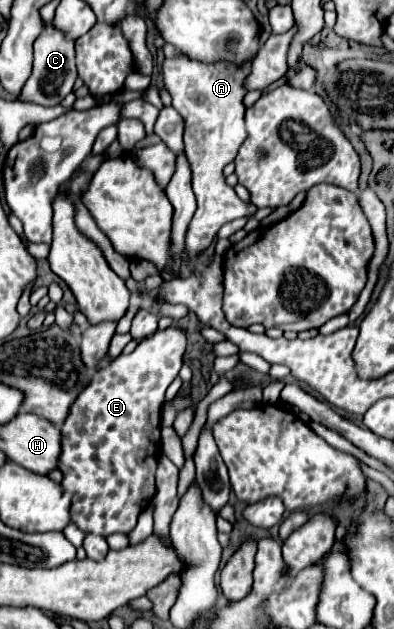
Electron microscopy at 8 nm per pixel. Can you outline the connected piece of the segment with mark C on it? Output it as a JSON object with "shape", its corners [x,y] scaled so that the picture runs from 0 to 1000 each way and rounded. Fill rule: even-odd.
{"shape":[[[107,46],[96,62],[86,65],[86,107],[66,135],[51,145],[46,161],[91,164],[91,167],[147,167],[173,148],[188,141],[193,129],[193,78],[188,65],[168,59],[168,52],[147,52],[147,46]]]}

